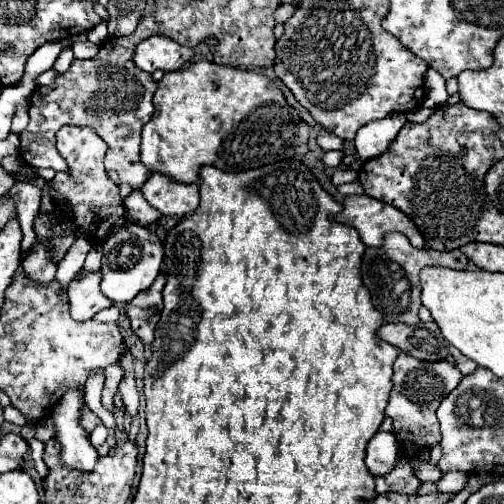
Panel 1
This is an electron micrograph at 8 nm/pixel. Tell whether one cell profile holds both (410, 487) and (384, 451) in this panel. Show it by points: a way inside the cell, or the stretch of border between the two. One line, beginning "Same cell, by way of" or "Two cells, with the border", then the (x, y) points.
Two cells, with the border (373, 476), (387, 475), (395, 467), (396, 461), (401, 456)

